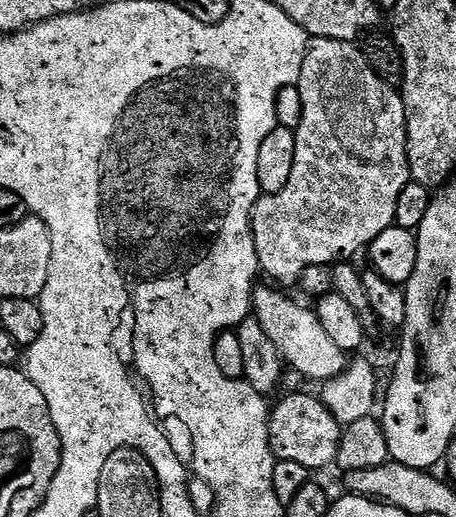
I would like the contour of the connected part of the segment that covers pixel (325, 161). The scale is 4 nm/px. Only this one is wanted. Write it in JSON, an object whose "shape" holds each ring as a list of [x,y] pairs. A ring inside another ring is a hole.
{"shape":[[[314,38],[308,43],[307,53],[303,59],[303,65],[301,66],[301,74],[299,75],[298,87],[301,94],[301,122],[297,129],[297,135],[295,141],[297,142],[297,154],[295,155],[295,161],[293,162],[293,174],[289,174],[289,182],[285,182],[285,190],[281,190],[277,194],[263,194],[260,195],[259,201],[255,203],[255,209],[251,215],[251,229],[253,230],[253,242],[255,243],[255,249],[257,250],[257,258],[259,259],[259,267],[262,275],[272,276],[274,283],[279,286],[287,286],[283,284],[291,284],[291,286],[298,285],[301,274],[305,270],[309,270],[309,266],[321,266],[322,264],[331,266],[336,262],[346,261],[348,258],[355,258],[359,251],[366,249],[372,242],[375,241],[379,235],[385,230],[392,228],[395,222],[395,215],[397,214],[397,197],[401,195],[401,190],[405,190],[407,184],[412,183],[411,171],[409,170],[409,158],[407,157],[407,119],[405,118],[405,106],[403,105],[403,97],[392,85],[386,84],[384,80],[373,70],[373,66],[369,66],[364,49],[356,46],[350,40],[334,40],[333,38]]]}

